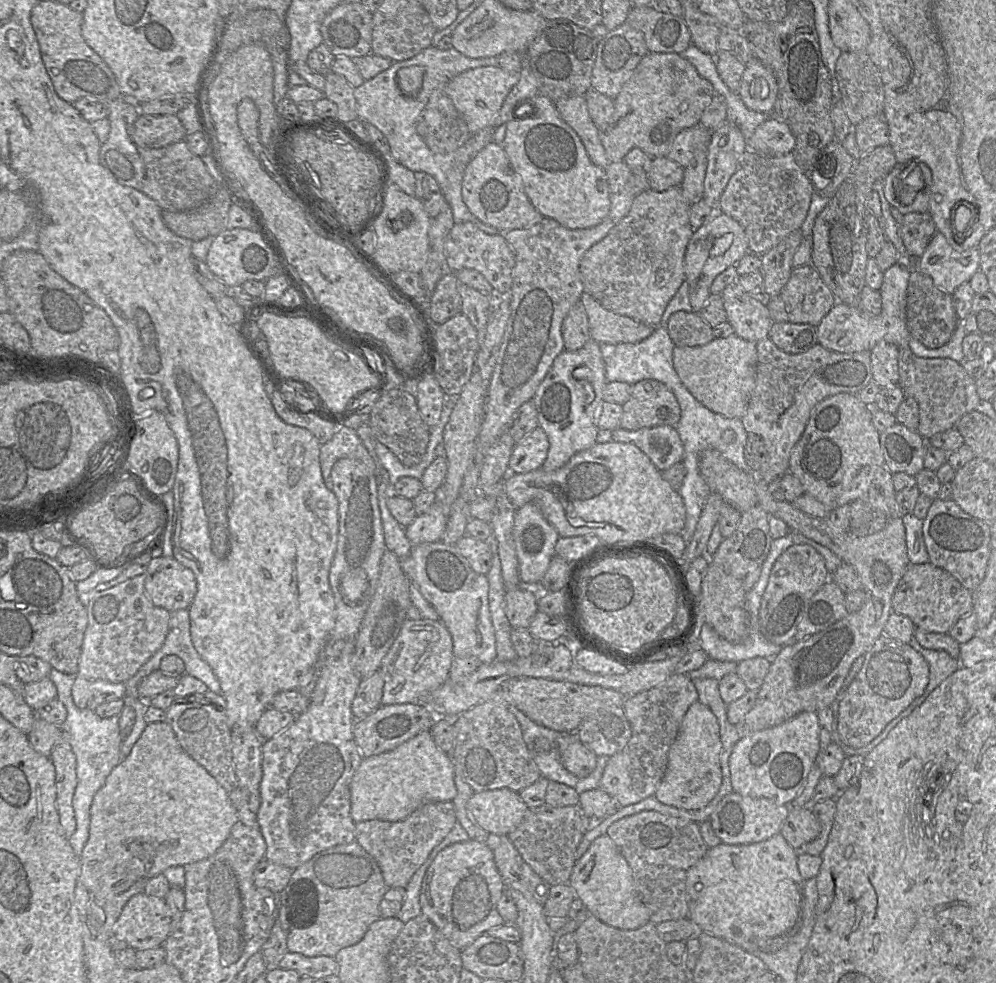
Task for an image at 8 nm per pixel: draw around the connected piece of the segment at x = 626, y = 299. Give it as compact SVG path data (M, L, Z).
M679 186L657 192L650 188L634 196L627 215L609 233L581 257L583 290L604 308L656 328L664 310L685 280L684 256L693 229L689 223L689 205Z

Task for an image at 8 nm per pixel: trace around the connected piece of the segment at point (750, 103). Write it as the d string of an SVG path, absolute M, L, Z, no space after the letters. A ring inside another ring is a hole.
M752 59L745 65L737 94L748 109L772 116L777 96L773 72L758 59Z

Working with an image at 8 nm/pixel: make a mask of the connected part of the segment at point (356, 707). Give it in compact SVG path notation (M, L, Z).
M379 670L362 679L351 705L356 720L367 717L382 706L383 686L384 681Z

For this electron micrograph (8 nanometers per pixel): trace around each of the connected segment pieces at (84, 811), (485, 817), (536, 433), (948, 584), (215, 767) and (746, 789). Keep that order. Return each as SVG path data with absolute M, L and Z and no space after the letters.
M52 668L48 677L57 688L57 698L66 708L67 716L60 727L67 734L76 756L77 786L73 797L73 805L77 825L74 834L70 837L70 844L75 854L81 858L89 836L90 811L94 796L104 785L106 778L113 768L129 755L132 747L144 731L147 725L144 715L147 710L148 701L140 698L128 700L135 710L136 718L131 732L126 738L122 739L119 731L119 716L101 718L94 711L80 709L74 704L71 691L76 675L64 674Z
M508 788L473 793L467 802L467 812L470 819L488 833L496 835L508 835L514 831L528 810L529 807L521 799L519 793Z
M537 427L515 443L509 460L510 473L528 473L542 467L547 458L549 440L545 431Z
M909 564L892 597L894 613L907 616L917 629L948 633L956 622L972 612L973 591L969 591L947 571L931 564Z
M206 691L184 698L176 698L165 710L168 723L182 749L229 793L238 787L233 765L231 737L226 716L226 702L223 695Z
M803 711L777 726L740 738L729 757L732 791L790 806L802 791L821 752L819 734L817 712Z

